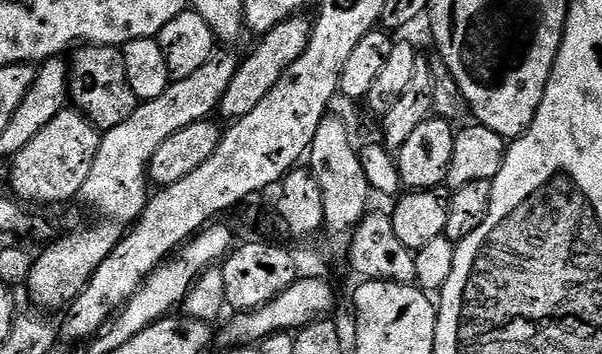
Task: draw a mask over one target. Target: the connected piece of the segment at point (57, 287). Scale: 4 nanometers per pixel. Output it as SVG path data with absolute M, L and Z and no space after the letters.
M232 50L224 51L228 52L213 52L206 66L190 74L190 78L172 80L158 98L137 103L134 114L130 114L122 126L114 126L101 135L98 154L94 154L94 166L90 166L90 174L79 194L79 199L85 200L100 217L96 224L76 228L58 237L41 256L35 257L26 289L40 307L37 309L62 308L76 299L76 295L87 286L94 270L102 266L110 250L118 246L124 233L136 223L148 204L148 162L154 150L158 150L170 134L178 134L178 130L194 122L209 119L219 109L222 94L226 94L226 86L230 86L230 78L234 78L238 67L238 56Z

